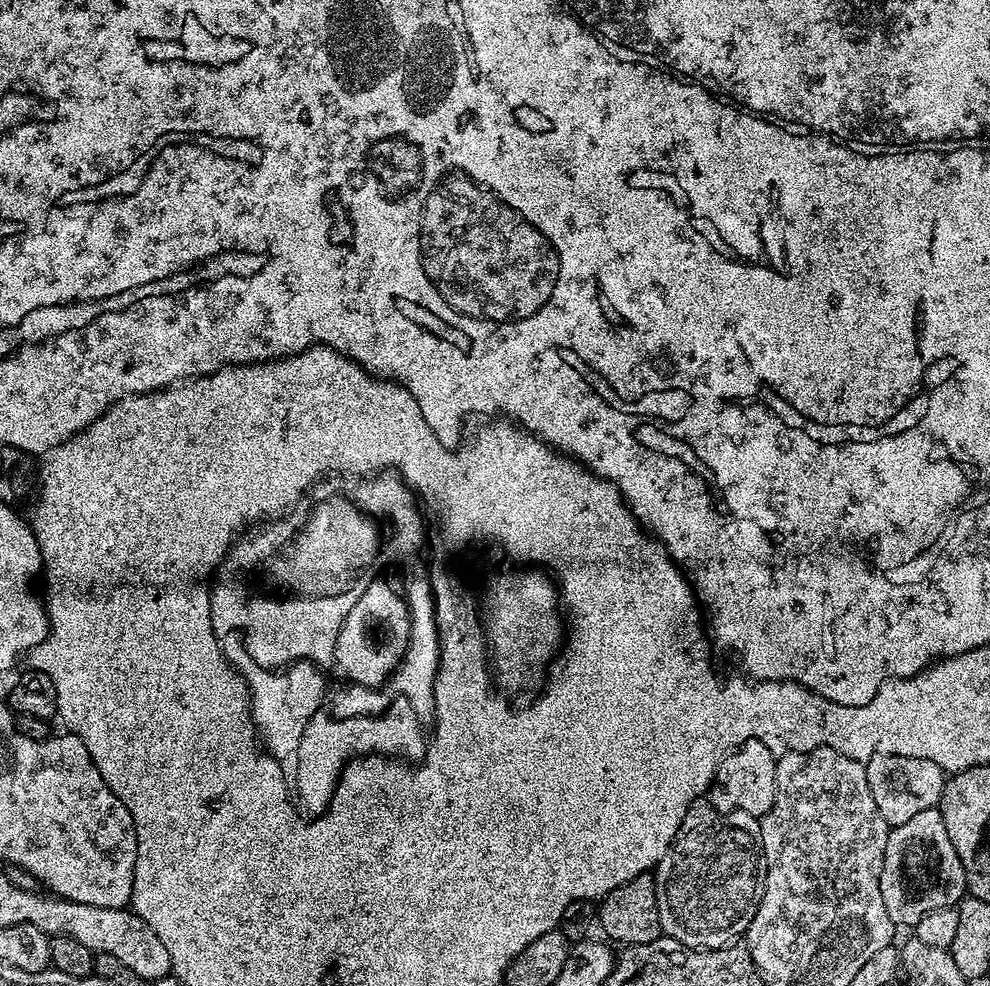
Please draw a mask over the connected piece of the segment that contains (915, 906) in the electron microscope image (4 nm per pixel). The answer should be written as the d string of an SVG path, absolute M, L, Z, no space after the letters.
M939 807L922 810L922 814L914 814L914 818L895 825L886 838L886 854L882 858L882 878L880 879L882 902L886 906L886 914L890 914L892 923L897 926L915 926L930 910L954 908L964 899L968 883L962 870L962 858L958 858L958 850L954 850L954 842L950 842L950 834L946 834L946 822L942 822Z

